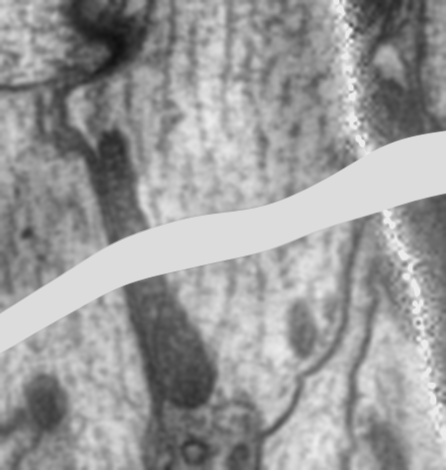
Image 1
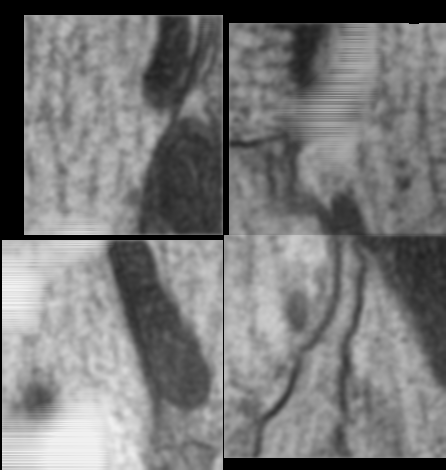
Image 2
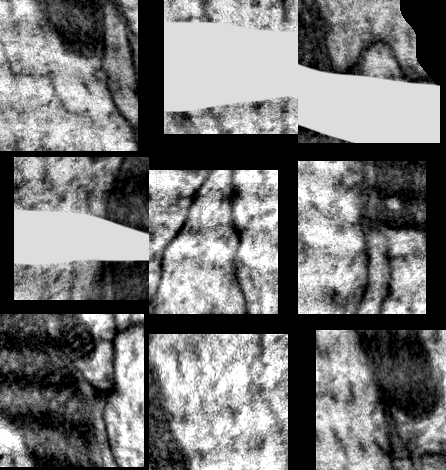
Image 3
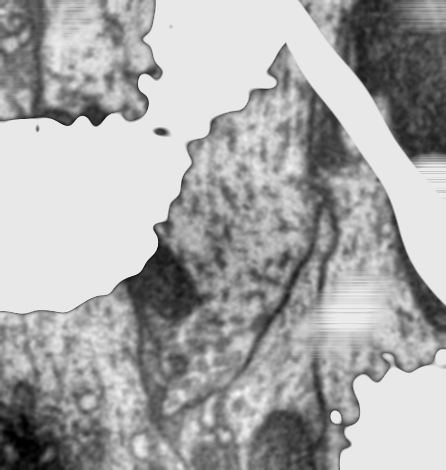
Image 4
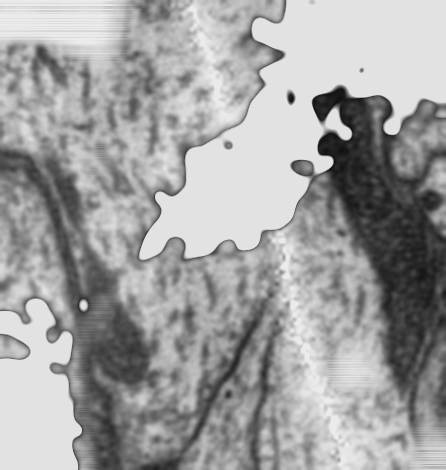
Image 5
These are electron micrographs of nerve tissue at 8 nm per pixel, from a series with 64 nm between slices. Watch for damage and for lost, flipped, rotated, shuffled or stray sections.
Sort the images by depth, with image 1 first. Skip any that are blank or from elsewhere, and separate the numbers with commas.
1, 2, 3, 4, 5

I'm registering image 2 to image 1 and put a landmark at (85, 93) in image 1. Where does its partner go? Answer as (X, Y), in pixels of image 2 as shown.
(317, 150)

